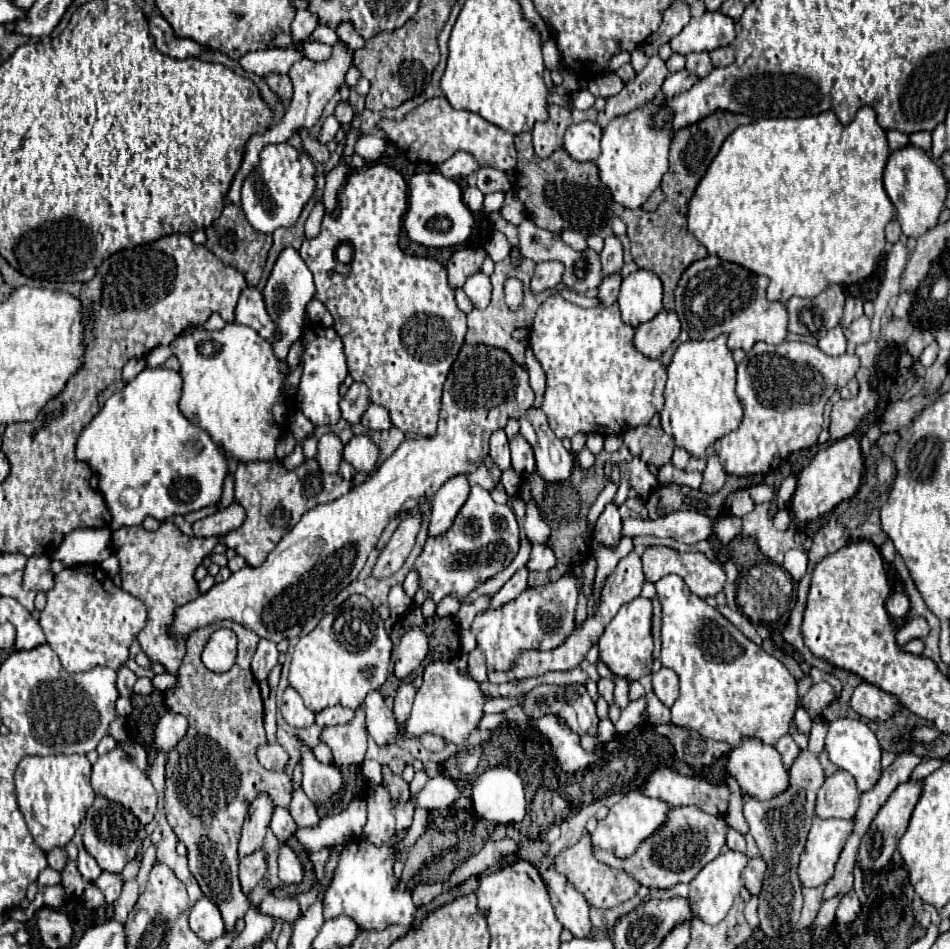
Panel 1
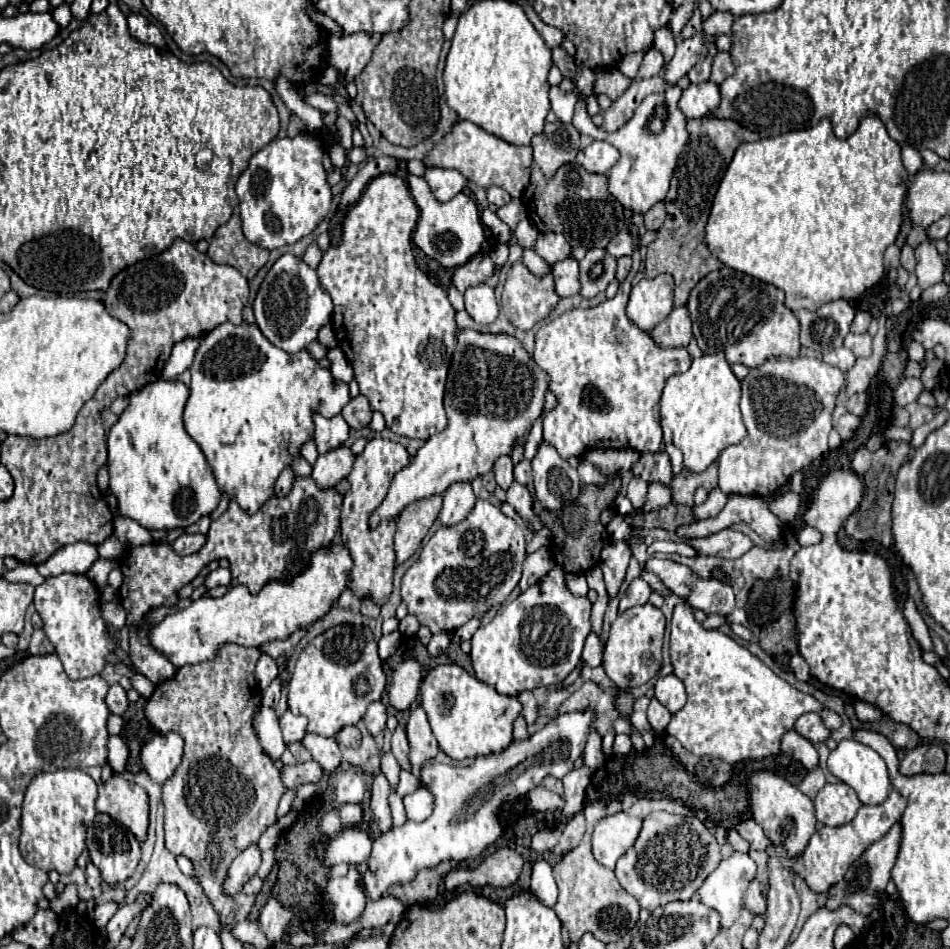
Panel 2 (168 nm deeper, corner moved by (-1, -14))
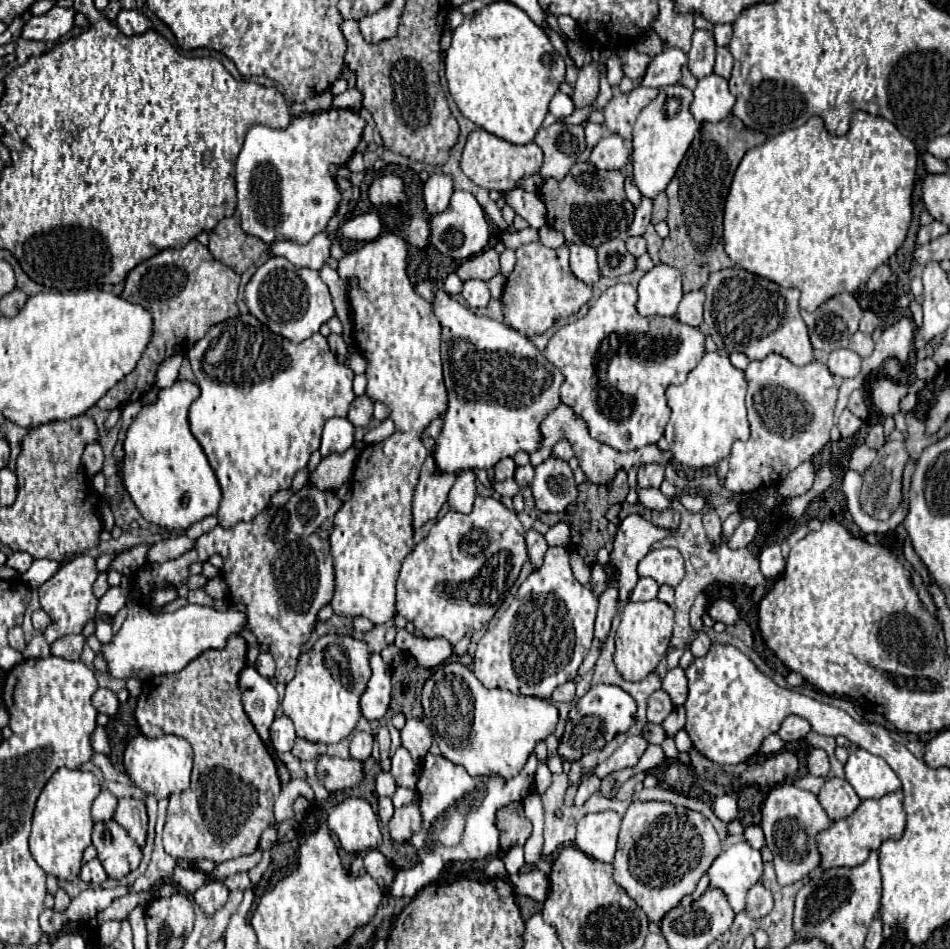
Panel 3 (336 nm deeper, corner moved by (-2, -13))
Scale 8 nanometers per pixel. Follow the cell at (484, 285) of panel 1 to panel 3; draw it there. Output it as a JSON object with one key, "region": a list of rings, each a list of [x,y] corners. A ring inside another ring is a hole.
{"region":[[[469,279],[465,285],[463,285],[463,299],[467,301],[467,305],[471,309],[483,309],[489,301],[491,301],[491,293],[489,293],[489,287],[485,281],[481,279]]]}

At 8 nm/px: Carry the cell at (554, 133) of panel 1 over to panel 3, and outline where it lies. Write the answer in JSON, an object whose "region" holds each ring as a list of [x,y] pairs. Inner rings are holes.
{"region":[[[563,121],[539,129],[535,135],[535,143],[543,149],[545,161],[539,173],[531,175],[531,179],[523,179],[523,189],[527,191],[537,191],[537,187],[549,177],[557,181],[563,179],[577,161],[577,157],[585,151],[583,127],[567,125]]]}

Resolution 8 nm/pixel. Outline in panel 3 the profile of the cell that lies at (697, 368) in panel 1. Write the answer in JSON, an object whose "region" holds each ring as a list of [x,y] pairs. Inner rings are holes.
{"region":[[[705,353],[687,379],[681,385],[667,387],[665,395],[671,409],[671,419],[665,427],[665,439],[671,445],[673,459],[685,469],[713,467],[729,455],[735,441],[749,439],[745,373],[735,369],[727,355]]]}

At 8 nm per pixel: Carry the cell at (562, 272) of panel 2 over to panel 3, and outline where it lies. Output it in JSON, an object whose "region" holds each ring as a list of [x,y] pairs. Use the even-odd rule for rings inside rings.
{"region":[[[569,245],[571,257],[569,257],[569,265],[571,265],[571,273],[575,275],[575,279],[593,285],[599,281],[599,267],[597,267],[597,259],[595,259],[595,249],[589,245]]]}

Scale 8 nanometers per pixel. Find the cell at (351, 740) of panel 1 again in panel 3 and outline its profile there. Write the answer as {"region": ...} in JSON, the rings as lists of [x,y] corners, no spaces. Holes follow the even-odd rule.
{"region":[[[297,739],[291,753],[297,759],[319,759],[321,755],[327,753],[327,745],[325,743],[313,743],[313,741],[307,741],[307,739]]]}

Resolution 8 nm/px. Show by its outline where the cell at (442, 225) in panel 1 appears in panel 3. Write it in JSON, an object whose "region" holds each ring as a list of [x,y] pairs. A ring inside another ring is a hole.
{"region":[[[455,191],[451,197],[449,207],[443,213],[435,213],[429,217],[429,241],[433,243],[433,247],[457,261],[469,259],[471,255],[477,255],[479,251],[485,249],[487,241],[489,241],[489,225],[485,221],[485,213],[481,209],[481,205],[477,203],[477,199],[467,193],[467,191]]]}

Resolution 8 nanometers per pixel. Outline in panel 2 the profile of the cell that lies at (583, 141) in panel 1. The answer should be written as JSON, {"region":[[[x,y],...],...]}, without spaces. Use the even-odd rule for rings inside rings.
{"region":[[[594,140],[588,148],[578,152],[576,162],[588,172],[606,174],[618,162],[618,148],[614,148],[606,140]]]}

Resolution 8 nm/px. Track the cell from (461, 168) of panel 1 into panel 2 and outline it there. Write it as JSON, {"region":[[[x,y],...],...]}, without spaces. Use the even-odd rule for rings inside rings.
{"region":[[[428,168],[426,182],[430,190],[434,192],[436,200],[450,200],[456,194],[460,194],[466,186],[466,178],[458,170],[442,170],[442,168]]]}

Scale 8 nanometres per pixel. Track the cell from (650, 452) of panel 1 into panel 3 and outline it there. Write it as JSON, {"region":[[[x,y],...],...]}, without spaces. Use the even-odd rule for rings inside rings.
{"region":[[[651,463],[639,467],[639,487],[659,487],[665,477],[665,465]]]}

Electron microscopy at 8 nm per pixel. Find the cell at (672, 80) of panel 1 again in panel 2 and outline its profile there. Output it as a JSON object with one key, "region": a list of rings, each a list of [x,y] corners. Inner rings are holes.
{"region":[[[702,82],[702,84],[690,84],[688,90],[684,90],[678,106],[686,114],[686,118],[704,118],[712,114],[720,104],[720,86],[714,82]]]}

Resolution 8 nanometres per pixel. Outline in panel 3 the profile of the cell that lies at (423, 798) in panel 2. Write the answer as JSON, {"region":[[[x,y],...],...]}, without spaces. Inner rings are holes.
{"region":[[[397,787],[395,795],[393,795],[393,805],[395,805],[395,809],[399,809],[399,807],[405,807],[405,805],[415,803],[415,799],[417,799],[417,791],[415,789]]]}

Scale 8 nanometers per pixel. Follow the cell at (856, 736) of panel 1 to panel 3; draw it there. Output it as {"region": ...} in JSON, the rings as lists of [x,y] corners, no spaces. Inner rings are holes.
{"region":[[[855,745],[849,749],[845,779],[861,799],[879,799],[901,789],[899,777],[881,757]]]}

